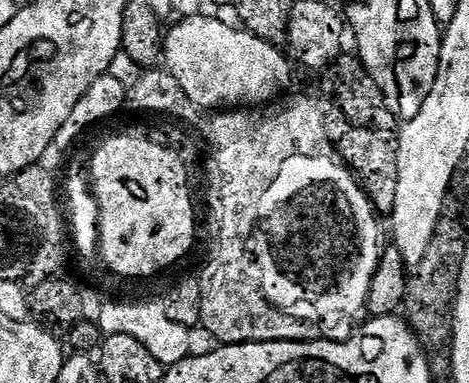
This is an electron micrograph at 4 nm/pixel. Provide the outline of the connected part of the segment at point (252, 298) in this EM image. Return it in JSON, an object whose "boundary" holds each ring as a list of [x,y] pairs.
{"boundary":[[[314,97],[282,98],[258,108],[231,108],[226,112],[216,113],[219,115],[210,119],[210,130],[205,135],[206,141],[211,141],[211,171],[207,178],[211,181],[211,206],[215,209],[216,220],[219,221],[219,251],[216,252],[215,259],[204,268],[203,274],[198,275],[201,284],[201,325],[213,332],[220,344],[240,346],[246,342],[312,340],[348,342],[356,337],[357,327],[364,321],[367,297],[371,294],[371,286],[375,283],[375,275],[381,265],[380,215],[372,206],[366,189],[357,181],[356,175],[344,166],[334,144],[329,140],[325,132],[323,110],[318,101]]]}

